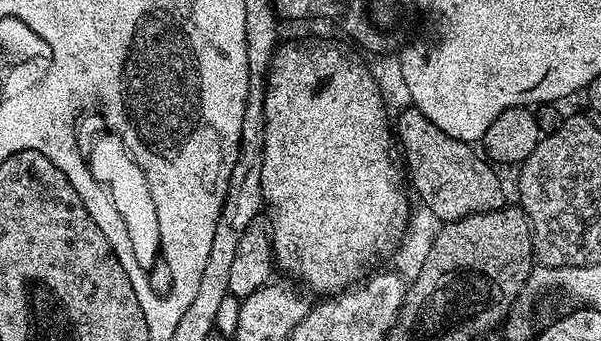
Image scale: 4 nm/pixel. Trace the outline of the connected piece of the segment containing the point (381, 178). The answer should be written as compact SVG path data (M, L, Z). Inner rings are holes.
M294 41L291 45L282 43L275 49L274 57L270 61L270 71L266 75L264 115L266 130L264 131L264 167L261 172L263 206L270 218L270 234L274 240L274 259L277 268L299 277L314 293L341 294L349 290L363 276L361 273L365 265L372 264L377 257L388 256L401 243L402 236L406 233L406 224L410 221L410 201L406 198L407 186L404 184L404 173L399 162L398 165L394 162L396 141L392 136L391 118L390 121L386 118L386 105L382 102L378 81L370 74L370 69L364 62L357 61L352 54L345 53L338 45L325 45L322 41Z

